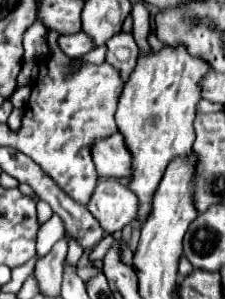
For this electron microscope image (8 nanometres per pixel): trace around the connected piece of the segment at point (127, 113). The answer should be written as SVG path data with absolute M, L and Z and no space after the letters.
M165 46L157 54L151 52L147 56L139 56L129 82L119 96L115 122L117 130L123 132L125 146L133 156L133 174L129 188L139 198L139 222L147 220L147 214L151 212L153 192L157 190L167 164L173 158L189 156L193 152L195 106L201 100L199 82L207 72L209 64L193 58L183 46Z

